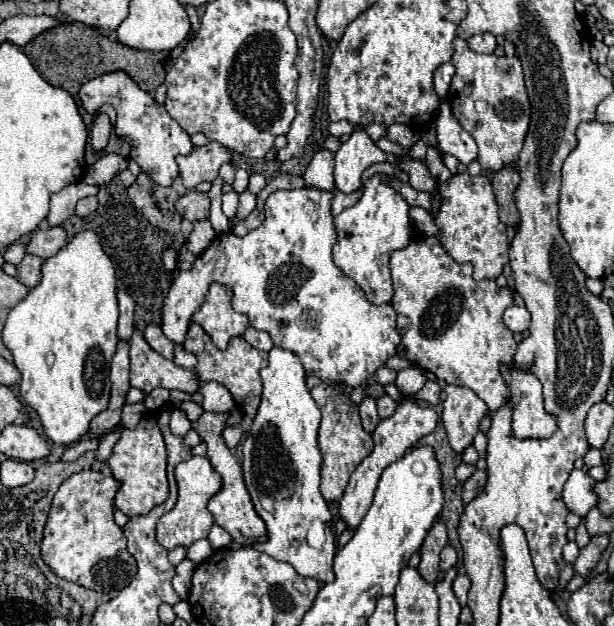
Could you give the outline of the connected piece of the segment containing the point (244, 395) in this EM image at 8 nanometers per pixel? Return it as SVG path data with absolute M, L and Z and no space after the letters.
M195 323L189 325L189 333L185 337L185 343L183 343L183 349L193 353L199 363L195 367L195 373L201 381L209 383L209 381L217 381L221 385L225 385L231 395L233 395L233 401L235 405L243 411L243 415L247 415L249 419L255 417L257 413L257 407L261 403L261 391L263 391L263 381L261 381L261 369L267 367L267 353L265 351L259 351L259 349L253 349L243 337L235 337L229 341L227 349L217 349L209 335Z

